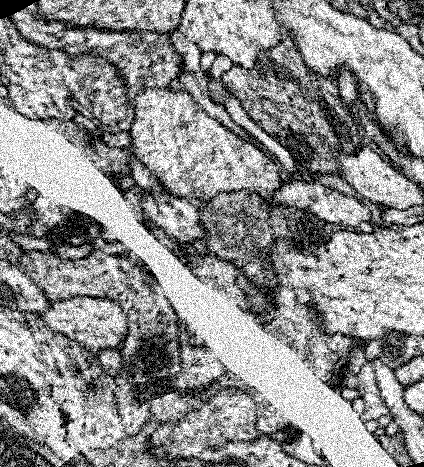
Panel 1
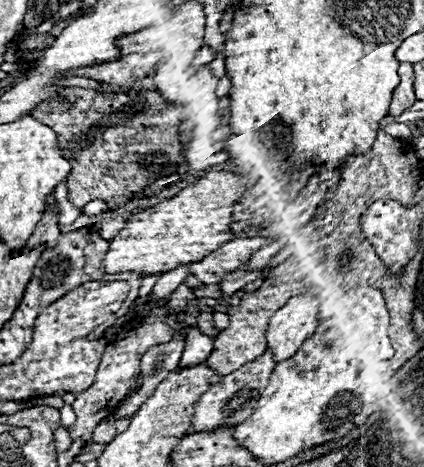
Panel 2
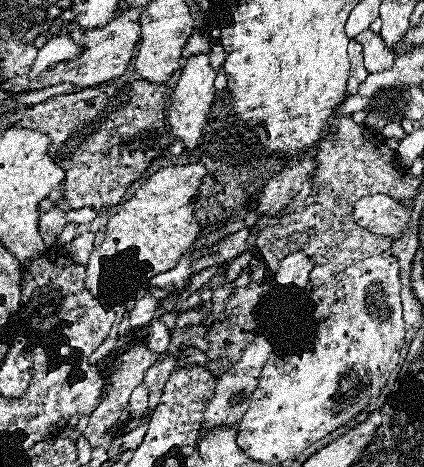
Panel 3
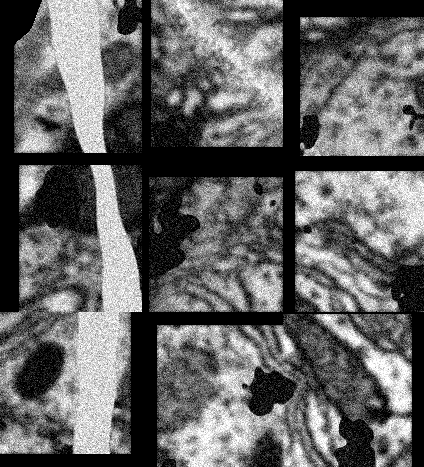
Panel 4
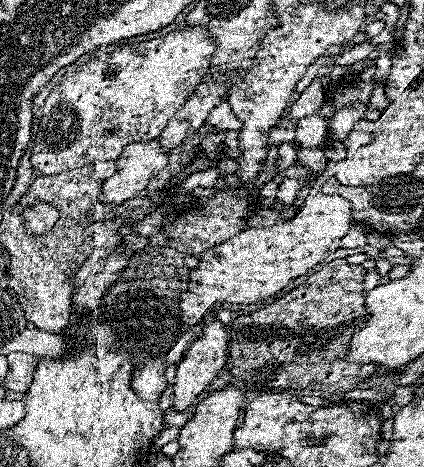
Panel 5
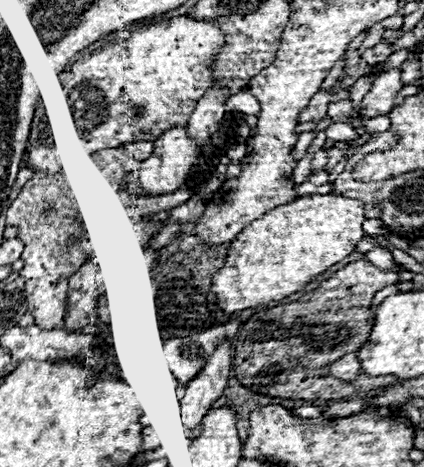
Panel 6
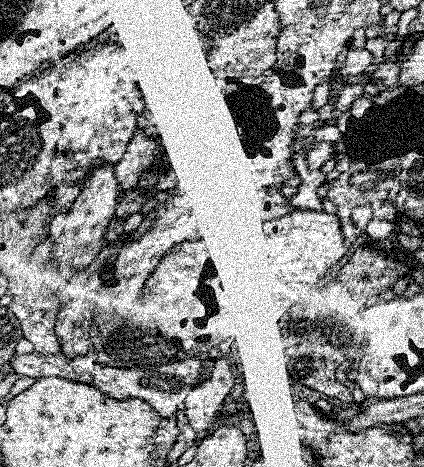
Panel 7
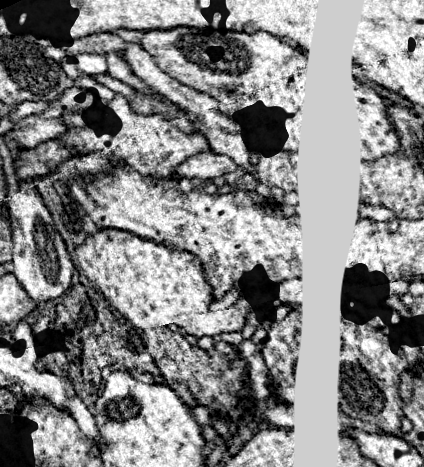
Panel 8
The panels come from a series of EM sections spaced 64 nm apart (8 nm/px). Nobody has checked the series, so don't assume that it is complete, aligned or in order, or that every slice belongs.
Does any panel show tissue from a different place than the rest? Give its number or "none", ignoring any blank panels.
4

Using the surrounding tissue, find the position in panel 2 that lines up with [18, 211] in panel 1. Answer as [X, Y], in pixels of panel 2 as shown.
[149, 366]

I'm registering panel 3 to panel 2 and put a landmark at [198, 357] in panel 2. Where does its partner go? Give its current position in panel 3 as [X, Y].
[189, 368]

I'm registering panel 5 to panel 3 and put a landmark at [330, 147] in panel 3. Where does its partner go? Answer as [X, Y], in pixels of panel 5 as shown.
[60, 299]

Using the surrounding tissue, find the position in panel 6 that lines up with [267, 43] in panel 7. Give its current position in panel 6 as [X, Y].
[270, 37]

